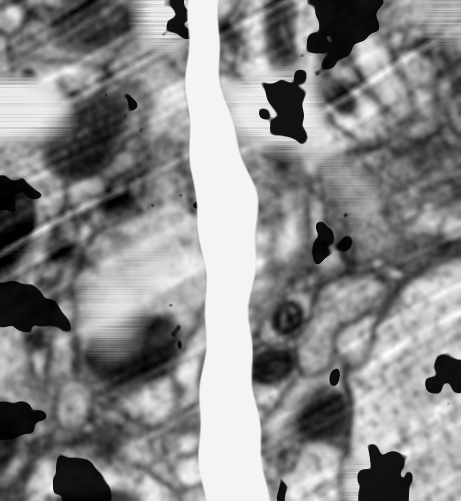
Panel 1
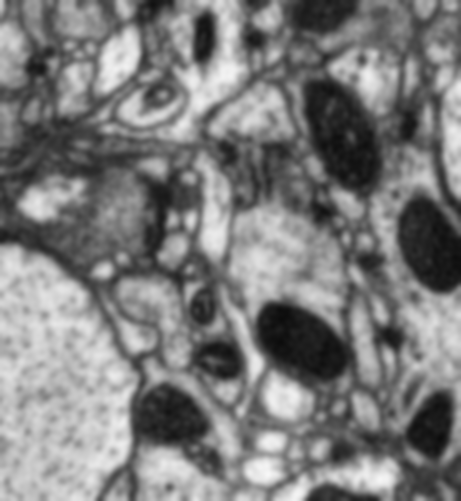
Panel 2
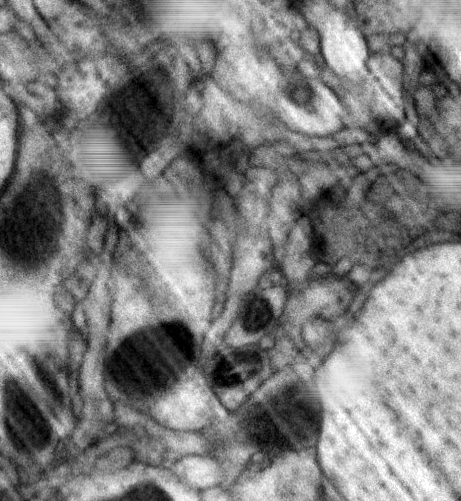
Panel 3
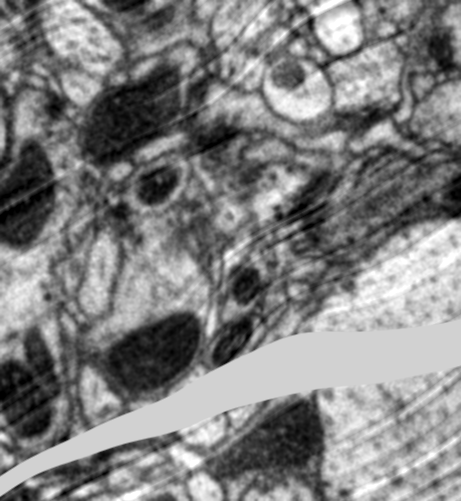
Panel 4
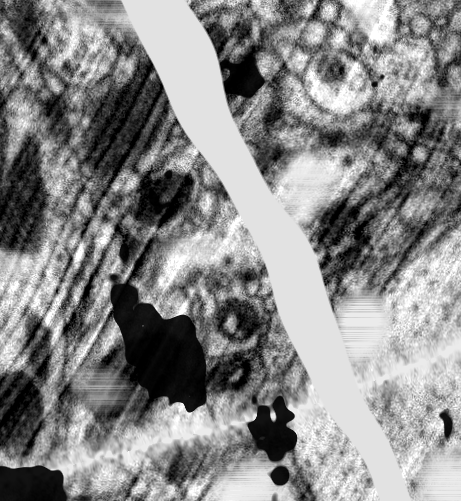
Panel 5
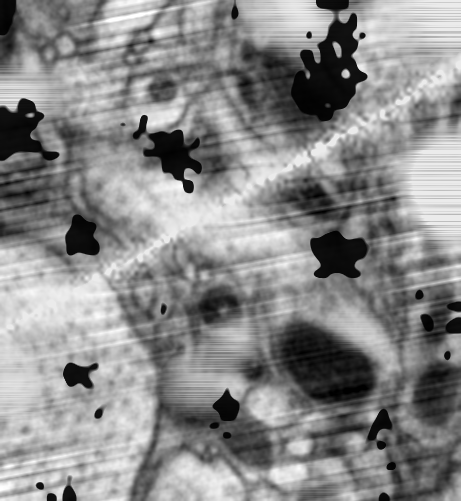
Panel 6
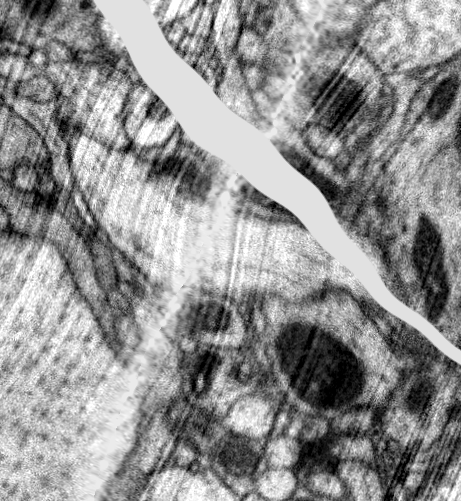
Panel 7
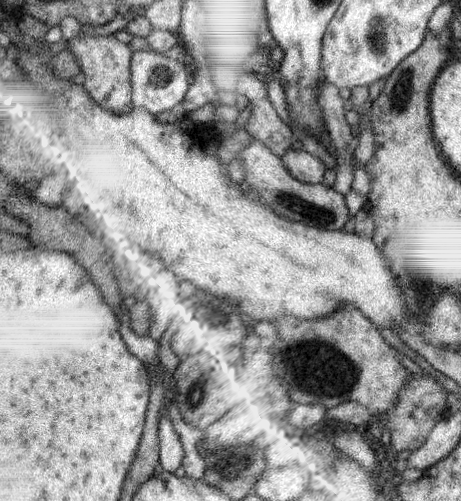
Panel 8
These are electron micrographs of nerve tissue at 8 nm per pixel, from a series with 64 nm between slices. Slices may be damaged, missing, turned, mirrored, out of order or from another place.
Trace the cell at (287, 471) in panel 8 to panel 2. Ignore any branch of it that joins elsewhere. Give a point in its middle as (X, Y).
(266, 472)

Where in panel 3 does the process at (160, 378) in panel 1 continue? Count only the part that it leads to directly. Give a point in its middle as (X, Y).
(186, 407)

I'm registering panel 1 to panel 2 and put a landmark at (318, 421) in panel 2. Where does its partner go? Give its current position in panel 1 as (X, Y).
(126, 425)

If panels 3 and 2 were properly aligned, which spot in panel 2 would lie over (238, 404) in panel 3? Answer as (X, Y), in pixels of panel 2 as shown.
(222, 397)

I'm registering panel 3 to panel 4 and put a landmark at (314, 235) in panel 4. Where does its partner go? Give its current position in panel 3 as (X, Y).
(325, 258)

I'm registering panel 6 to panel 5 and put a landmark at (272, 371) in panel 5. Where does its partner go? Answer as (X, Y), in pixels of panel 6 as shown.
(186, 358)

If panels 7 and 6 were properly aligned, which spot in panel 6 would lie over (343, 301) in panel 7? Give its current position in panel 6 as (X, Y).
(356, 305)

